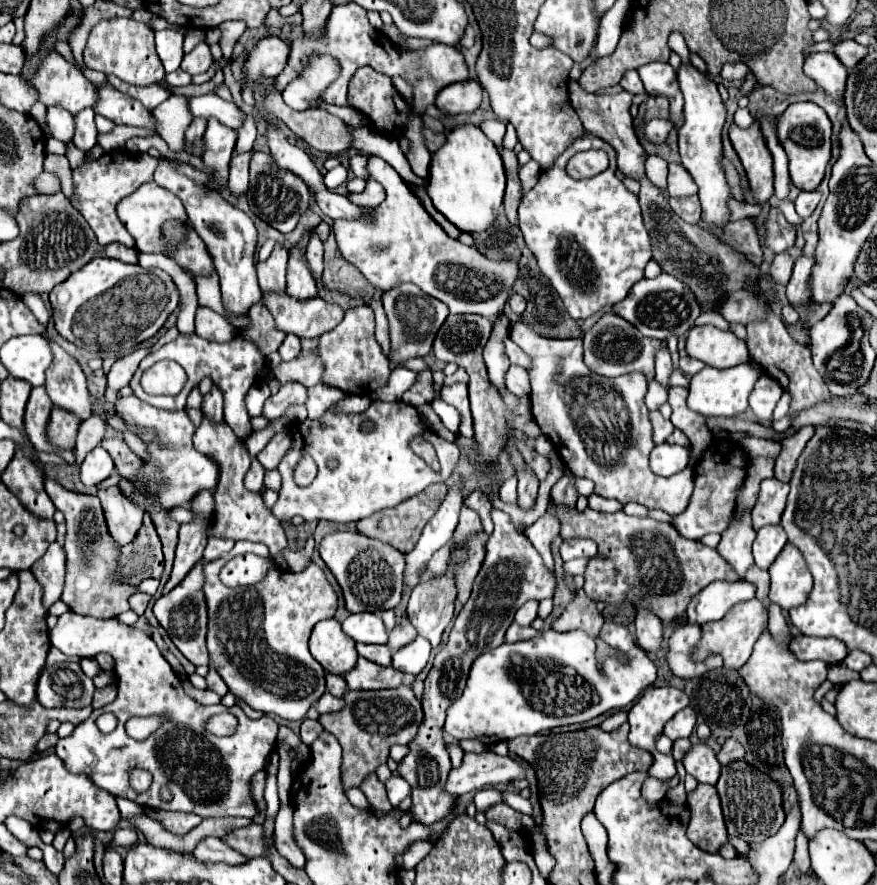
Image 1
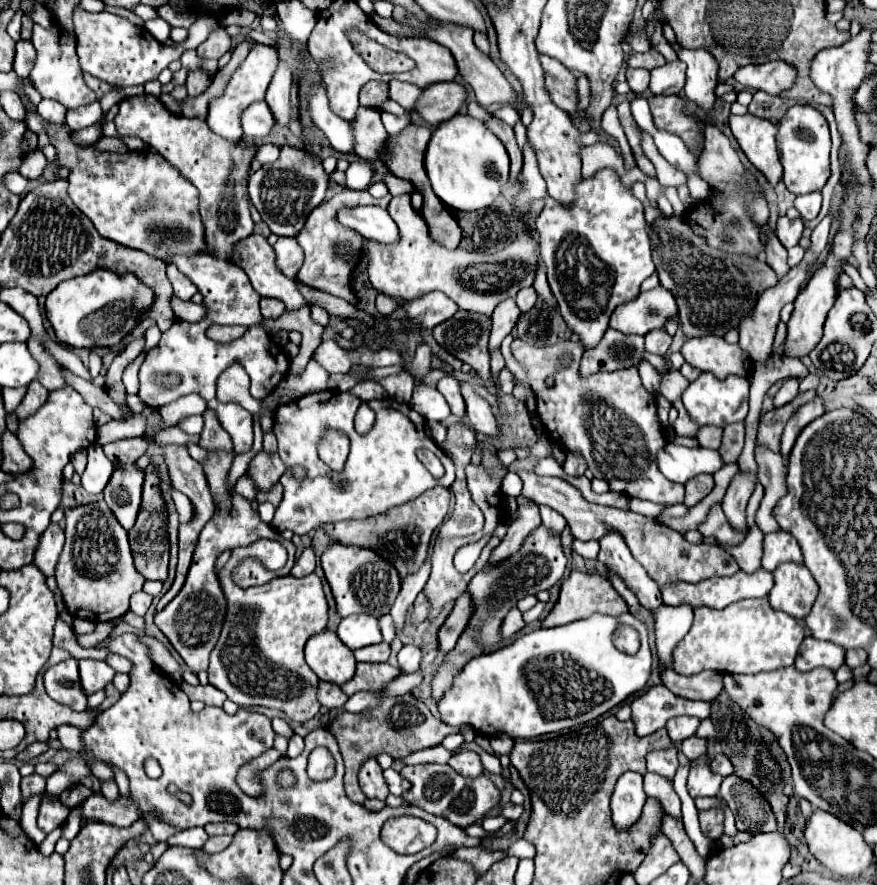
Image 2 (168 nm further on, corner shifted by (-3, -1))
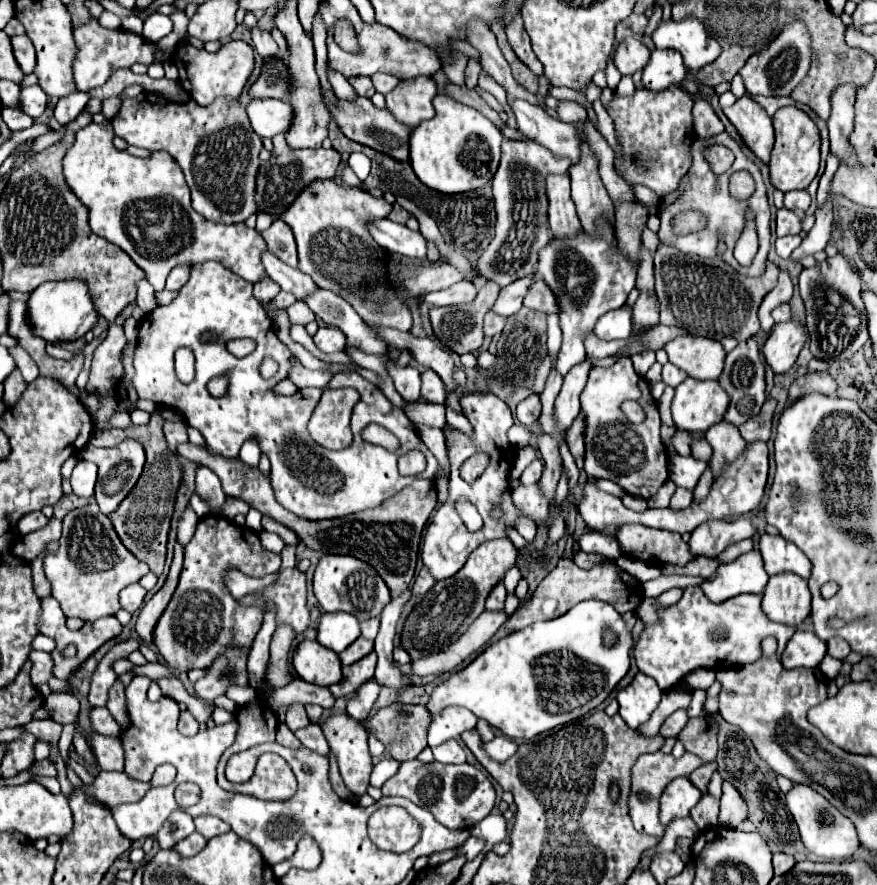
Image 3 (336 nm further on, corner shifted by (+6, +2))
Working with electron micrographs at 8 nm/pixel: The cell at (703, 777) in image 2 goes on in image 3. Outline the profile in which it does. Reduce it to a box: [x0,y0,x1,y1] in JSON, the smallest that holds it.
[660,777,702,827]

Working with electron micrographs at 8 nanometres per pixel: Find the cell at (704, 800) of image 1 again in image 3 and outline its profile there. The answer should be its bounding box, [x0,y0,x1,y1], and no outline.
[690,793,720,831]

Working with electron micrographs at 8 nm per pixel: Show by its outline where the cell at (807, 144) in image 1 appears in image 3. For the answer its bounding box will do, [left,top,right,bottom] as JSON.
[770,107,820,193]

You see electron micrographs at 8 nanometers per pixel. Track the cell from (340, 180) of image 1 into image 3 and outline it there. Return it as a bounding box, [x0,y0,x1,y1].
[348,153,370,181]

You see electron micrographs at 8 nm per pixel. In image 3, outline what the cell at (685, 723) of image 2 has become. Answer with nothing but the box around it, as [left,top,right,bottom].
[660,709,688,737]

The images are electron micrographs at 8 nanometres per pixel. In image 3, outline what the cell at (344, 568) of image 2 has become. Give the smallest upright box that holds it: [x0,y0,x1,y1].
[314,555,390,621]

